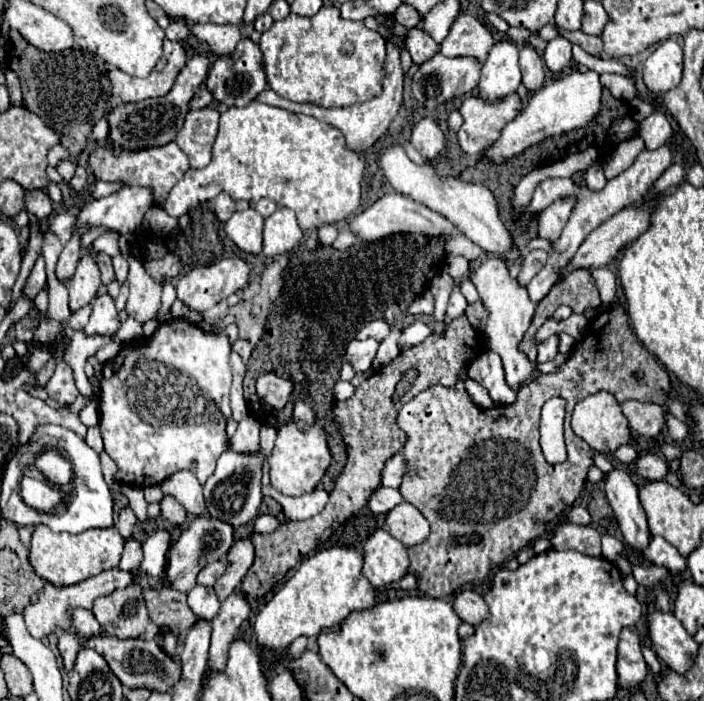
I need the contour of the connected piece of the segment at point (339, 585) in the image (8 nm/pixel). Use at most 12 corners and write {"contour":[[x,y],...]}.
{"contour":[[363,553],[307,557],[255,619],[285,649],[377,603]]}

